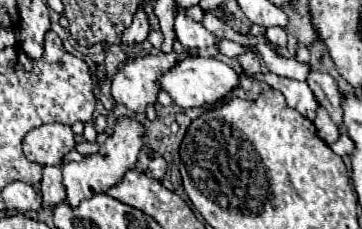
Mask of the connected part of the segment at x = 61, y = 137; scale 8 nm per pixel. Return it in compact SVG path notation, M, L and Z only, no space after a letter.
M49 123L31 129L23 139L23 153L39 165L61 165L61 157L75 149L75 135L69 125Z

